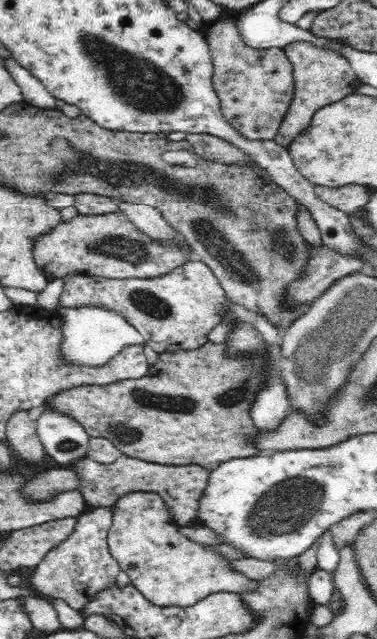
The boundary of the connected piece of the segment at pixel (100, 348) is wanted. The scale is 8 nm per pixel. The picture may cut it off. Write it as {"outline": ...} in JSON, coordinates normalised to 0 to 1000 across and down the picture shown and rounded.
{"outline":[[[239,477],[210,480],[164,480],[149,488],[162,498],[164,532],[156,535],[162,557],[183,570],[199,573],[276,573],[302,557],[313,557],[329,545],[350,538],[382,538],[377,523],[361,516],[324,490],[286,484],[271,477]]]}

